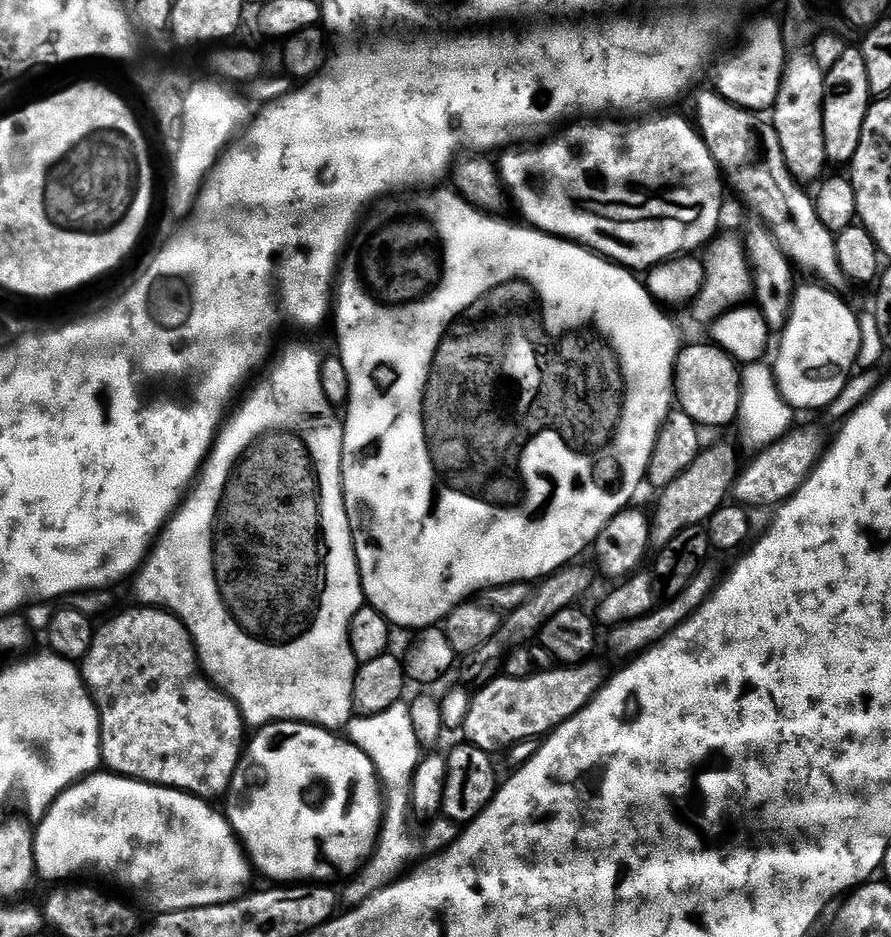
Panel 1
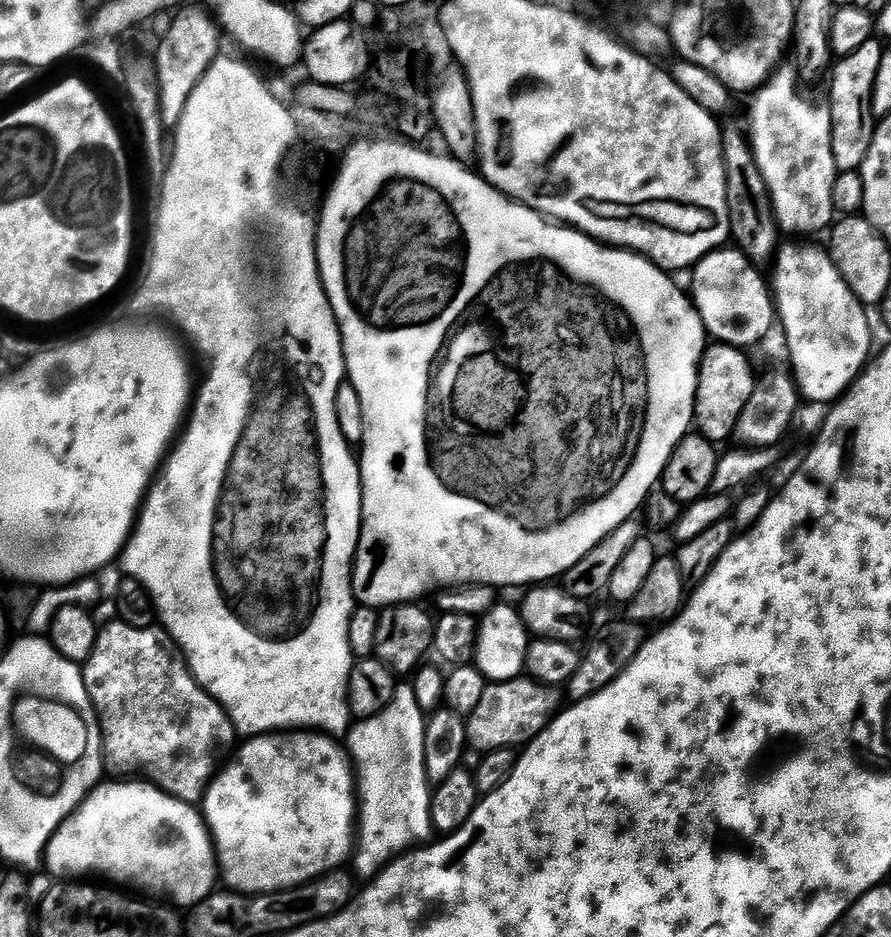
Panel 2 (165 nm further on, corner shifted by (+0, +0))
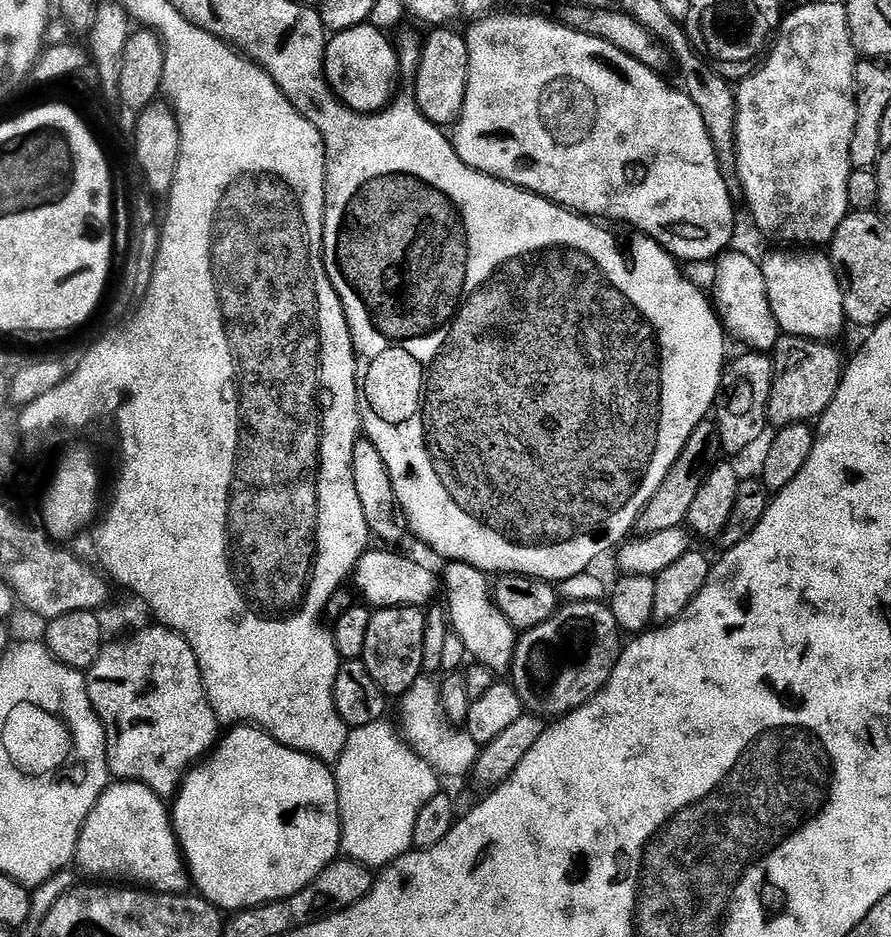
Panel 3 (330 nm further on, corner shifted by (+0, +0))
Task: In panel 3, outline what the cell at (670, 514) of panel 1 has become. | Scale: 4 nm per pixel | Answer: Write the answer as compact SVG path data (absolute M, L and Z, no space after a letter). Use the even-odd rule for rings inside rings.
M781 335L774 349L775 355L784 360L800 360L789 366L785 372L777 371L772 381L772 389L768 398L768 415L766 417L773 429L779 430L791 424L802 424L819 418L830 406L834 394L840 385L842 363L840 356L828 342L802 340L799 336Z

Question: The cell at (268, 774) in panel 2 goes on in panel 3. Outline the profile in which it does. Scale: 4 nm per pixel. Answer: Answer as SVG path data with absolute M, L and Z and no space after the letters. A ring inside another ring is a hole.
M236 726L229 732L232 733L225 740L223 737L219 741L218 750L213 751L210 758L205 759L199 766L193 767L185 775L180 785L180 791L174 800L176 809L173 807L170 815L195 891L203 896L209 904L213 904L215 908L231 914L245 908L259 908L261 904L285 900L298 894L307 884L314 882L318 878L318 874L322 874L322 870L326 870L331 866L333 860L341 855L342 845L340 843L338 790L333 769L325 761L315 760L313 756L307 756L305 752L299 752L293 748L287 748L285 744L279 744L274 737L268 735L261 728Z

